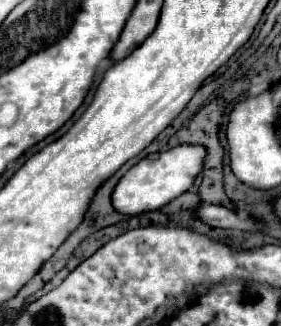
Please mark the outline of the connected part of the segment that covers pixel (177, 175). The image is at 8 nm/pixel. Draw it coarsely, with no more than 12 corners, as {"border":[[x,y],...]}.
{"border":[[203,144],[139,160],[113,190],[113,208],[159,210],[201,174]]}

